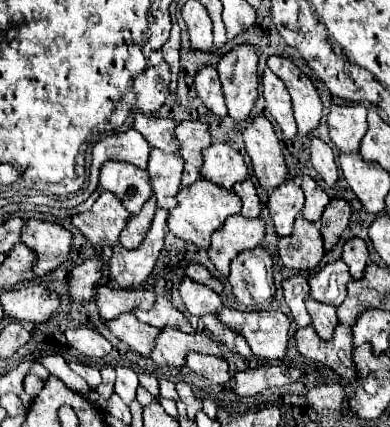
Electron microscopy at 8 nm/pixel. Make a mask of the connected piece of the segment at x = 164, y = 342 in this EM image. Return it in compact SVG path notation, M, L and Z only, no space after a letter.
M165 327L157 339L157 347L151 353L151 359L155 363L163 365L185 365L185 357L189 351L197 353L209 353L209 355L223 355L223 345L219 341L213 341L205 333L193 333L187 335L179 329Z

